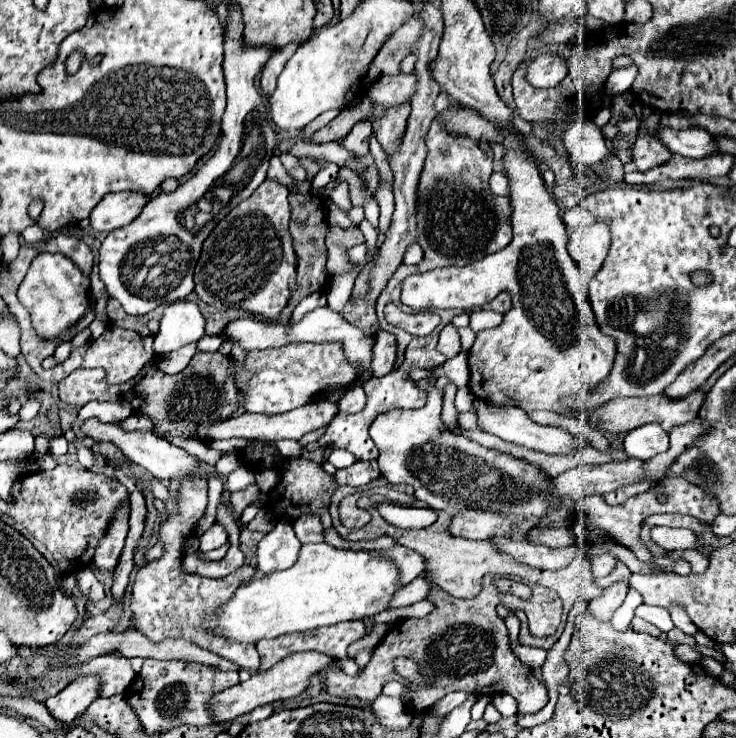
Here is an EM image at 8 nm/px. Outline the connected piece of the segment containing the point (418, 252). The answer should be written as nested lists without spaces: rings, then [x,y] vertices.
[[[414,243],[414,245],[408,247],[408,251],[406,251],[406,255],[404,255],[404,263],[406,263],[406,265],[416,265],[416,263],[422,261],[422,257],[424,257],[422,247],[420,247],[418,243]]]

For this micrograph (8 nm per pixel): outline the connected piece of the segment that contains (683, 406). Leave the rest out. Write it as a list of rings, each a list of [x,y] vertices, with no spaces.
[[[696,389],[692,395],[686,395],[684,399],[668,399],[664,393],[660,395],[648,395],[648,397],[624,397],[624,399],[612,399],[606,405],[594,409],[586,417],[598,423],[600,429],[610,431],[610,433],[628,433],[636,427],[642,427],[646,423],[658,423],[666,433],[670,433],[674,427],[684,425],[692,419],[696,419],[700,405],[704,403],[704,391]]]

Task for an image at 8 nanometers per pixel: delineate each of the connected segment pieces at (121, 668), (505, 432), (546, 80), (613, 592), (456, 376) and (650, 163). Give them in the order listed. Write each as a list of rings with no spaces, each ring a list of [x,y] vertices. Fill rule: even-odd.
[[[106,653],[90,659],[88,663],[82,665],[78,675],[88,675],[88,673],[92,675],[98,673],[102,677],[102,689],[100,689],[102,697],[124,693],[136,677],[130,659],[120,653]]]
[[[478,401],[478,423],[486,433],[492,433],[504,441],[546,453],[546,455],[574,455],[582,445],[578,443],[578,437],[562,427],[552,427],[552,425],[540,425],[534,423],[526,411],[518,407],[494,407],[486,401]]]
[[[540,53],[528,63],[526,79],[532,87],[556,87],[568,75],[568,61],[560,53]]]
[[[614,583],[610,587],[604,589],[604,593],[596,599],[590,601],[588,611],[598,619],[598,621],[610,621],[614,611],[624,603],[624,597],[628,593],[628,585],[626,583]]]
[[[461,351],[455,357],[446,360],[442,365],[432,369],[414,369],[410,373],[410,377],[414,381],[420,381],[420,379],[446,376],[452,381],[457,388],[468,385],[470,380],[470,369],[468,365],[468,354]]]
[[[646,129],[638,131],[638,139],[630,147],[630,151],[632,151],[632,163],[640,171],[656,167],[656,165],[664,163],[664,159],[672,157],[672,153],[654,135],[650,135]]]

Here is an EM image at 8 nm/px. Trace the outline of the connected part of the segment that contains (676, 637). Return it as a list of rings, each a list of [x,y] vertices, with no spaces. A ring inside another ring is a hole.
[[[676,627],[667,633],[667,638],[670,644],[673,646],[679,644],[688,644],[690,646],[696,645],[696,641],[693,636],[684,634]]]

